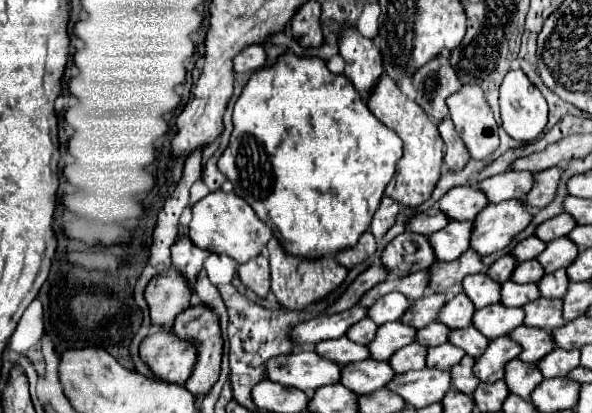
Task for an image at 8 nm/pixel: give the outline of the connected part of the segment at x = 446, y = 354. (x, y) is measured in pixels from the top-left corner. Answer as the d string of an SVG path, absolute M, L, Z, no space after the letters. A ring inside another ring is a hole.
M451 343L431 347L431 349L427 349L427 367L447 371L449 367L455 367L455 363L459 363L459 359L463 359L463 355L465 355L465 351Z

